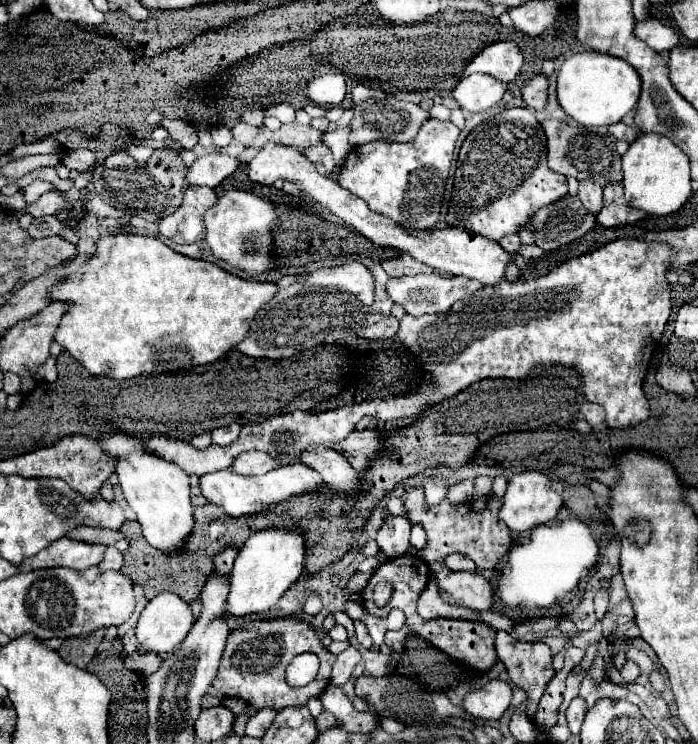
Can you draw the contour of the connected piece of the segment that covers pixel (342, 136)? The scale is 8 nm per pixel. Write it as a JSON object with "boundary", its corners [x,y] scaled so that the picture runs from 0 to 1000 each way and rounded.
{"boundary":[[[501,168],[499,171],[484,171],[484,173],[473,176],[473,179],[464,179],[464,184],[460,185],[460,191],[467,192],[473,198],[473,203],[479,206],[481,222],[490,222],[493,211],[504,200],[499,195],[499,181],[501,181]]]}

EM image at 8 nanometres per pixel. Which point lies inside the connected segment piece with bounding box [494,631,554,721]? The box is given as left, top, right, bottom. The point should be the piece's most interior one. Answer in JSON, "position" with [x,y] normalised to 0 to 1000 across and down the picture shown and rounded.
{"position":[758,894]}

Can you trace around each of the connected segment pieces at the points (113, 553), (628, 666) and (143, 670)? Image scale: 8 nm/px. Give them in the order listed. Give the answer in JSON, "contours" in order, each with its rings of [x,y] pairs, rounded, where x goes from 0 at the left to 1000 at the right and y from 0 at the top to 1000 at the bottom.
{"contours":[[[[155,735],[152,738],[152,746],[146,751],[146,757],[140,759],[143,765],[175,765],[178,759],[178,751],[175,751],[175,741],[169,741],[166,735]]],[[[897,888],[894,897],[888,899],[888,907],[891,907],[891,913],[897,918],[908,918],[914,913],[914,907],[917,907],[917,897],[908,888]]],[[[186,878],[186,880],[181,880],[181,897],[192,905],[201,905],[201,907],[218,907],[229,897],[229,891],[232,888],[221,878],[212,878],[212,880]]]]}

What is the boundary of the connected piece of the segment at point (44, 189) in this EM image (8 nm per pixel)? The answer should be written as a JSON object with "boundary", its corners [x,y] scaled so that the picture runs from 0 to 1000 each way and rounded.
{"boundary":[[[46,243],[43,249],[37,249],[37,251],[29,254],[29,257],[34,259],[34,267],[37,269],[39,276],[43,276],[53,270],[63,259],[69,259],[72,254],[74,254],[74,249],[66,246],[66,243]]]}

